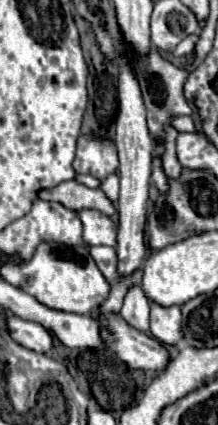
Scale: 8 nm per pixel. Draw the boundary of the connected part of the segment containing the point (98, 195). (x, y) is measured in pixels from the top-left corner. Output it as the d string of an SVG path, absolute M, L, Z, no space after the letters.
M74 179L70 181L62 181L60 185L52 187L52 189L40 189L38 191L40 199L48 199L48 201L58 201L68 209L74 211L82 211L82 209L96 209L102 211L106 215L114 215L114 207L110 203L110 199L102 193L102 189L90 189L86 185L76 183Z

